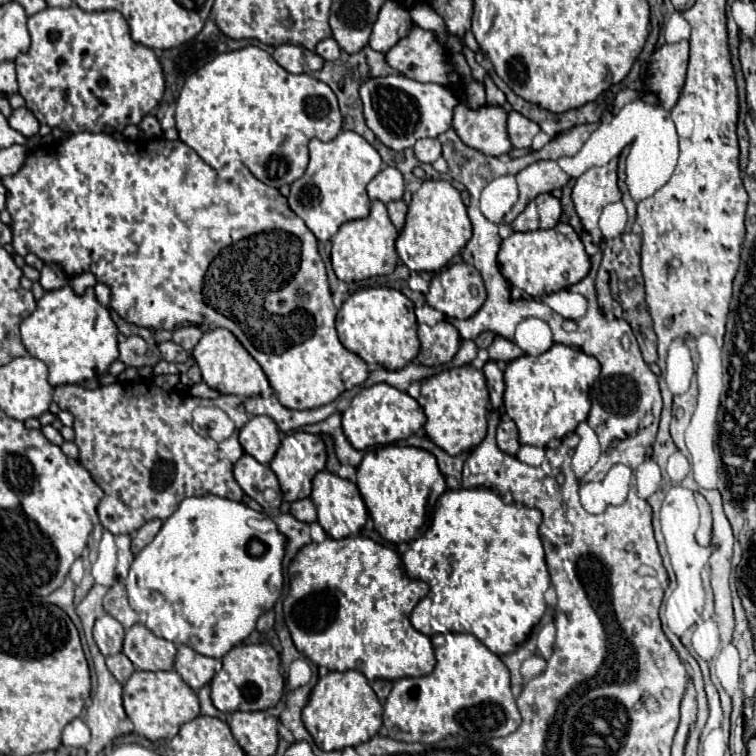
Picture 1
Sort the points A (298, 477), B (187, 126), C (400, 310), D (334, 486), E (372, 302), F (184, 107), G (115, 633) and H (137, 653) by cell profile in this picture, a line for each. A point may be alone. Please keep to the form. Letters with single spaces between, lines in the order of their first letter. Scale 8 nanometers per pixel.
A
B F
C E
D
G
H

